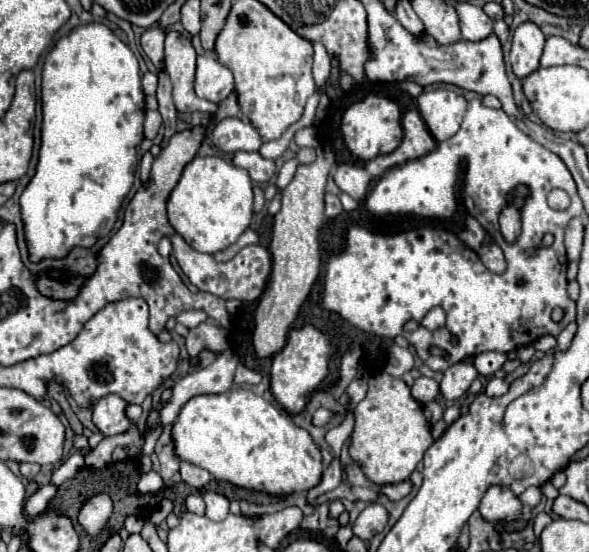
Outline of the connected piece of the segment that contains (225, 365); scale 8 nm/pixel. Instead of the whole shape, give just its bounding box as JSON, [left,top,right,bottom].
[161,350,239,424]

